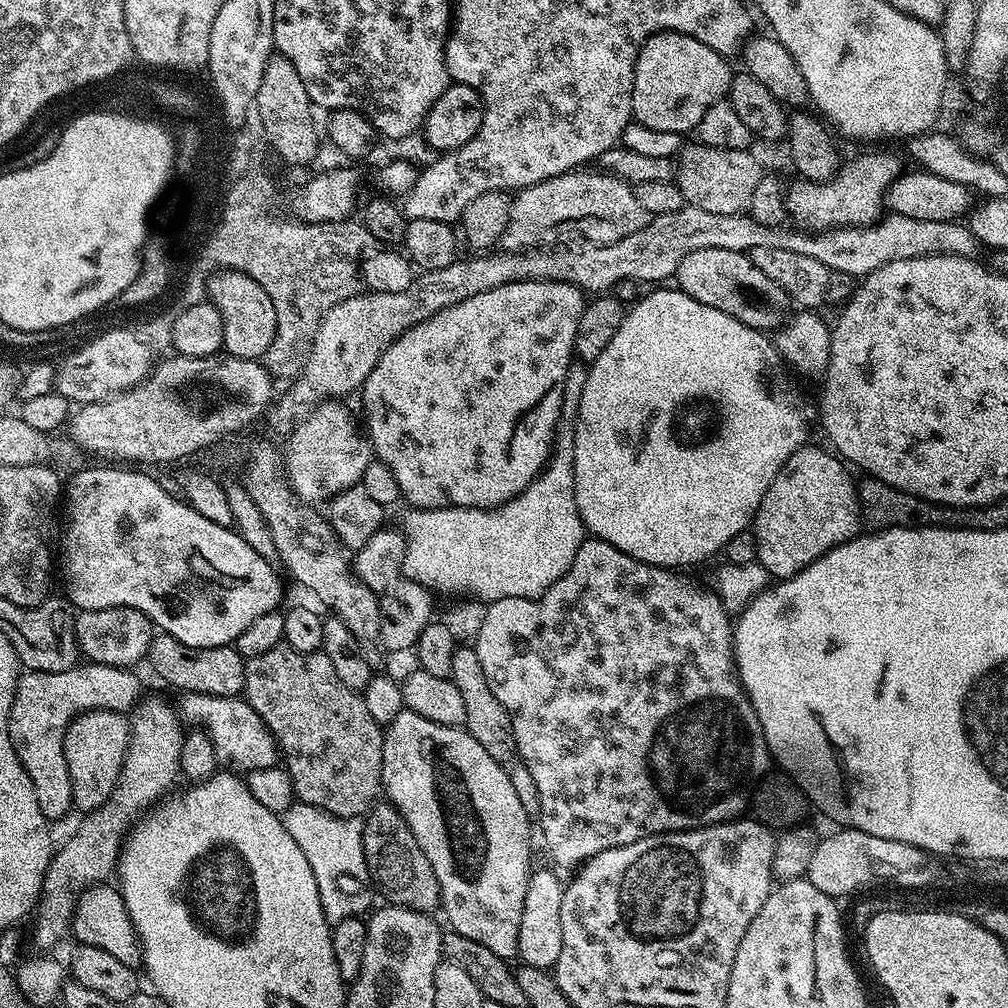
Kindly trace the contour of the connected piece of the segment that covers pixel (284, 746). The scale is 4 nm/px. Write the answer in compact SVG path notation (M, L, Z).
M280 643L258 658L250 658L244 665L243 699L266 722L272 737L276 739L283 767L288 769L297 801L326 810L347 820L360 818L377 803L382 792L382 750L384 728L366 710L361 693L350 690L338 678L330 658L323 650L303 652Z

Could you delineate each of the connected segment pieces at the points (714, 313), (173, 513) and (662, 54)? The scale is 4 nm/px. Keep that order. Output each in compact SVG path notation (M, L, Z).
M668 286L657 287L660 289L657 292L650 293L649 296L646 296L646 294L641 295L625 311L622 326L618 326L618 334L614 334L613 340L606 345L606 350L602 350L602 354L598 354L598 358L591 361L590 367L588 368L586 386L582 390L582 402L578 406L578 414L576 415L576 423L574 425L576 429L576 433L574 434L574 494L576 495L578 514L582 518L585 529L595 539L610 542L610 546L614 546L622 554L626 554L643 564L652 564L655 568L684 570L680 568L688 568L691 564L700 564L703 560L710 559L715 552L716 555L723 553L726 542L730 542L730 538L734 538L734 534L745 531L753 523L758 506L762 502L766 490L770 490L770 482L774 482L778 470L782 470L782 466L786 466L790 454L794 454L799 448L805 447L809 443L808 427L814 424L814 408L813 405L811 408L798 393L791 392L788 388L780 388L776 392L776 379L780 376L782 361L780 355L776 352L775 343L765 333L761 332L759 328L746 326L742 322L738 322L738 318L730 318L730 314L722 314L722 310L714 310L714 306L706 306L702 302L690 298L675 286L669 286L669 288L664 287Z
M104 466L108 468L84 468L81 472L76 472L72 477L67 477L66 480L66 503L62 508L62 539L58 544L58 560L64 563L64 588L68 593L66 593L67 599L70 601L73 608L79 610L80 612L85 612L86 610L106 610L107 608L133 608L134 610L142 610L142 614L146 614L146 618L152 620L153 625L163 635L172 636L178 642L182 642L186 646L194 646L195 648L209 648L210 646L222 646L227 644L229 646L235 645L236 639L242 634L242 630L246 630L246 626L250 626L258 618L262 618L262 614L270 614L271 612L277 611L281 607L280 599L284 596L284 584L280 581L280 576L276 573L277 565L273 561L262 558L262 554L258 554L258 550L254 550L254 546L250 546L250 542L246 542L240 533L236 531L235 527L227 528L226 526L218 526L218 522L210 522L210 518L202 518L202 514L198 514L198 510L194 510L187 504L179 495L171 496L158 481L152 476L147 476L147 471L136 470L140 472L131 472L131 467L128 466Z
M656 32L649 40L641 44L638 54L636 55L636 65L634 66L634 90L632 91L632 114L635 123L642 126L650 126L650 130L670 130L681 134L695 133L698 122L702 122L706 110L710 110L710 106L714 106L714 102L725 99L728 94L728 87L732 85L732 77L734 68L731 68L729 61L721 56L719 52L710 50L710 46L705 46L703 42L698 42L698 38L690 38L681 32Z

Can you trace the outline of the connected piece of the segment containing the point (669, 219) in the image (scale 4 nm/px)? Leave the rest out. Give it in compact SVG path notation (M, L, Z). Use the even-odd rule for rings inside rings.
M685 206L682 210L678 210L674 214L662 214L649 219L645 228L638 230L634 234L630 234L626 238L622 238L613 244L592 244L590 241L583 238L573 239L573 244L564 244L565 242L557 242L551 246L541 246L538 248L530 248L523 252L509 252L507 250L496 250L491 254L472 254L469 260L457 258L450 266L442 266L442 270L430 270L429 272L421 271L419 275L413 279L410 286L406 286L406 290L402 290L398 294L382 294L381 292L370 292L367 290L361 291L359 294L346 298L342 302L338 302L330 310L326 310L326 314L321 318L320 323L316 326L316 331L310 337L310 343L307 345L308 357L304 360L304 369L300 372L300 377L292 384L292 389L285 394L275 405L276 412L282 419L288 420L291 416L299 417L305 410L311 409L313 406L321 402L336 402L341 398L355 393L357 390L364 387L366 378L370 374L370 370L374 370L374 366L378 362L378 358L382 358L385 350L397 340L401 334L408 328L413 328L418 322L426 322L426 318L430 318L434 314L438 314L442 310L446 310L450 306L458 306L458 302L466 302L466 298L474 298L474 294L486 294L486 290L494 290L498 286L506 286L510 282L526 282L527 280L549 280L550 282L566 282L573 284L585 294L604 294L612 290L616 283L623 279L632 279L637 282L644 280L660 280L656 282L664 282L667 278L675 277L678 270L678 262L682 262L682 258L686 258L686 254L692 253L694 250L706 250L707 248L721 248L722 250L734 250L735 252L748 253L754 246L774 246L774 250L794 250L794 254L807 254L810 258L818 258L818 262L822 262L827 268L831 268L833 272L841 272L842 274L850 274L857 278L863 278L870 275L874 270L878 270L882 266L886 266L886 262L891 260L901 260L902 258L922 258L923 256L967 256L969 258L977 255L976 251L981 251L982 245L974 238L974 234L968 229L967 225L962 222L951 220L950 222L926 222L926 218L906 218L895 214L885 215L883 218L876 221L874 224L865 224L863 228L832 228L829 232L805 232L797 230L792 226L777 226L775 228L767 228L762 226L757 220L752 219L748 214L710 214L710 210L702 210L701 208L693 208Z

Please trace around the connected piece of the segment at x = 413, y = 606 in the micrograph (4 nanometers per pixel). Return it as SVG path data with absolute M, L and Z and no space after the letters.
M384 527L375 532L366 546L357 549L352 560L353 571L364 585L370 586L381 598L380 621L382 642L385 651L411 651L426 625L433 621L435 595L431 589L421 586L404 576L405 538L403 531Z

